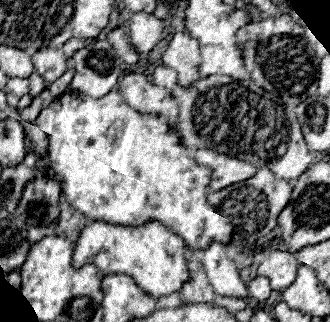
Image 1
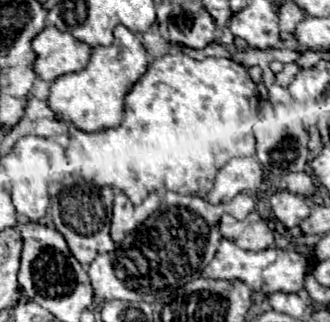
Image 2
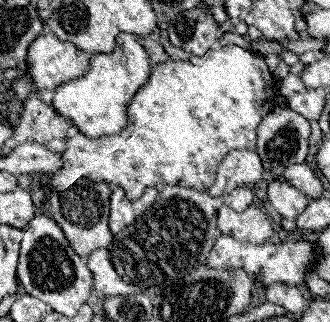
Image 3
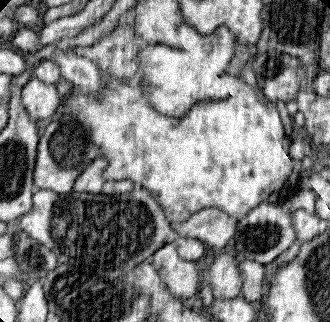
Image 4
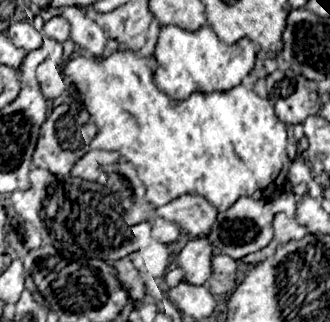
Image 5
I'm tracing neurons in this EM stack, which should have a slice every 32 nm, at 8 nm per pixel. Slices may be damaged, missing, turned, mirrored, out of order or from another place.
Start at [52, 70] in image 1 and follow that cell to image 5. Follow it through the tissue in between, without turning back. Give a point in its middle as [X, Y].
[286, 230]

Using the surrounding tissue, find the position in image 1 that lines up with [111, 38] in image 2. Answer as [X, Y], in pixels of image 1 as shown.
[86, 264]

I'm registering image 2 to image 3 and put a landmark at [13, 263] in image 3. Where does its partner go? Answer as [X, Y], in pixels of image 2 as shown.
[15, 269]

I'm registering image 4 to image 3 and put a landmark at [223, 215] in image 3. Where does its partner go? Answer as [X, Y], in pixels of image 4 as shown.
[167, 250]

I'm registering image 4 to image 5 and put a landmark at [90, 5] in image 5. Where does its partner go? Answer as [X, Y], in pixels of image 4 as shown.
[76, 40]

